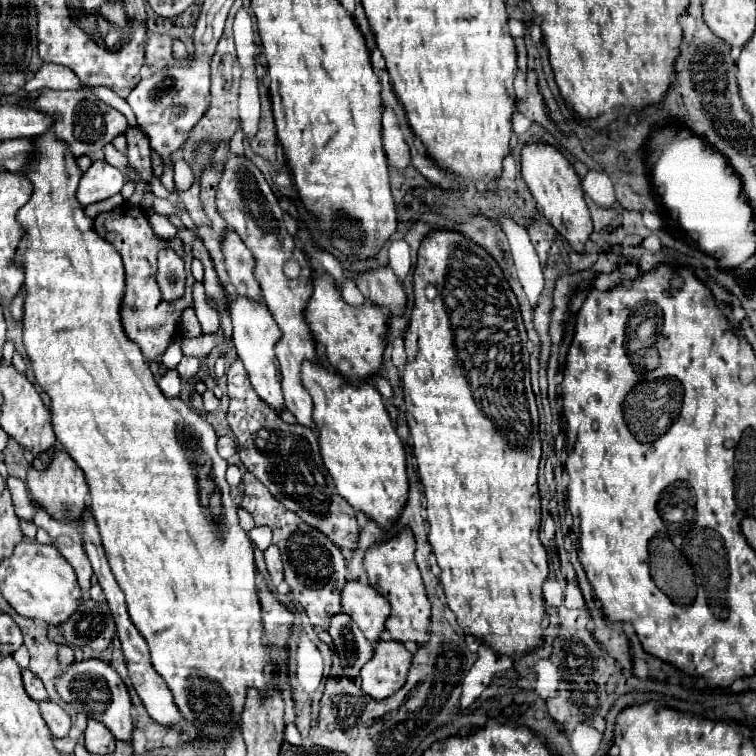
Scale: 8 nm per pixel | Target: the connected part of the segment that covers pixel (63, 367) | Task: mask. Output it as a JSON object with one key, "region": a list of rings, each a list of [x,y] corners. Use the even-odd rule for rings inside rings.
{"region":[[[48,128],[46,134],[32,138],[32,154],[26,164],[26,178],[32,182],[34,190],[30,200],[18,210],[18,222],[24,228],[22,240],[16,248],[16,266],[24,270],[24,346],[26,354],[30,358],[34,376],[38,386],[50,396],[50,412],[52,412],[52,422],[56,430],[58,444],[64,452],[70,454],[70,458],[78,464],[78,468],[84,472],[86,482],[90,482],[90,492],[92,492],[92,502],[90,502],[90,512],[98,522],[98,530],[102,536],[102,544],[106,550],[106,558],[110,562],[112,574],[122,588],[126,596],[126,606],[128,614],[138,628],[138,632],[144,636],[150,648],[150,658],[156,668],[156,672],[164,678],[168,684],[170,692],[174,694],[174,702],[182,716],[190,720],[194,726],[198,726],[200,734],[210,740],[226,738],[230,730],[234,728],[236,722],[240,722],[240,712],[244,706],[246,698],[246,688],[254,686],[260,692],[266,690],[266,666],[268,666],[268,652],[264,650],[264,628],[262,628],[262,608],[258,602],[258,590],[256,590],[256,564],[254,564],[254,546],[252,540],[248,538],[246,530],[238,524],[238,508],[230,498],[230,486],[226,482],[226,468],[228,462],[220,458],[216,450],[216,434],[210,422],[206,422],[204,416],[196,414],[186,402],[174,402],[166,398],[158,382],[148,366],[148,362],[142,356],[142,350],[138,348],[136,342],[132,342],[122,326],[122,300],[124,300],[124,290],[126,290],[126,274],[124,274],[124,264],[118,254],[118,250],[106,242],[102,236],[96,234],[94,230],[94,220],[86,214],[84,206],[76,200],[76,190],[82,178],[82,170],[76,162],[76,156],[70,152],[70,144],[66,140],[60,140],[54,134],[54,128]],[[206,458],[210,464],[210,474],[214,478],[214,484],[220,490],[220,502],[222,502],[222,514],[216,520],[214,516],[208,514],[208,506],[202,506],[200,502],[200,484],[198,484],[198,470],[200,464],[198,460]]]}

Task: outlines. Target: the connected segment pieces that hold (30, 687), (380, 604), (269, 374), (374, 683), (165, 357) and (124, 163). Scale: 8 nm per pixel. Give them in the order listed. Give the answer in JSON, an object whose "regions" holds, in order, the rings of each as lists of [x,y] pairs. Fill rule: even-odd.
{"regions":[[[[30,668],[22,670],[22,678],[24,678],[24,688],[32,700],[36,700],[36,702],[48,700],[48,694],[46,694],[42,680],[38,680],[38,676],[34,676],[34,672]]],[[[348,580],[342,590],[342,610],[354,618],[370,642],[380,640],[384,622],[390,614],[388,602],[368,584]]],[[[236,294],[230,302],[230,318],[232,318],[232,326],[234,326],[234,334],[232,334],[232,342],[234,348],[244,364],[244,368],[248,370],[248,378],[250,384],[254,386],[256,394],[268,402],[270,406],[276,406],[276,410],[280,410],[284,406],[284,398],[282,398],[282,390],[280,390],[280,374],[278,374],[278,360],[274,356],[274,342],[278,342],[278,338],[282,336],[278,330],[278,324],[274,322],[268,306],[260,300],[254,302],[252,298],[244,298],[240,294]]],[[[376,642],[372,658],[362,666],[360,672],[362,690],[374,698],[388,698],[406,680],[410,658],[412,654],[402,642]]],[[[176,336],[176,338],[174,338],[170,344],[168,344],[168,348],[164,354],[162,354],[162,364],[167,369],[175,369],[180,363],[183,357],[183,352],[180,347],[181,344],[182,336]]],[[[108,144],[108,146],[104,148],[104,156],[106,156],[106,162],[110,162],[110,164],[116,166],[118,170],[122,170],[126,176],[128,176],[128,174],[132,176],[132,168],[128,166],[128,160],[126,160],[124,154],[120,154],[112,144]]]]}

